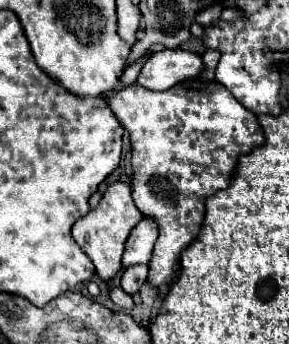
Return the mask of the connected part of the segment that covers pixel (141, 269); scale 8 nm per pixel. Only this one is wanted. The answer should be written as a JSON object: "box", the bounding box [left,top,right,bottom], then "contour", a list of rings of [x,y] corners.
{"box":[121,266,149,294],"contour":[[[129,266],[129,268],[125,268],[125,272],[121,276],[121,288],[127,294],[135,294],[143,286],[143,282],[147,280],[147,272],[149,272],[149,266]]]}

